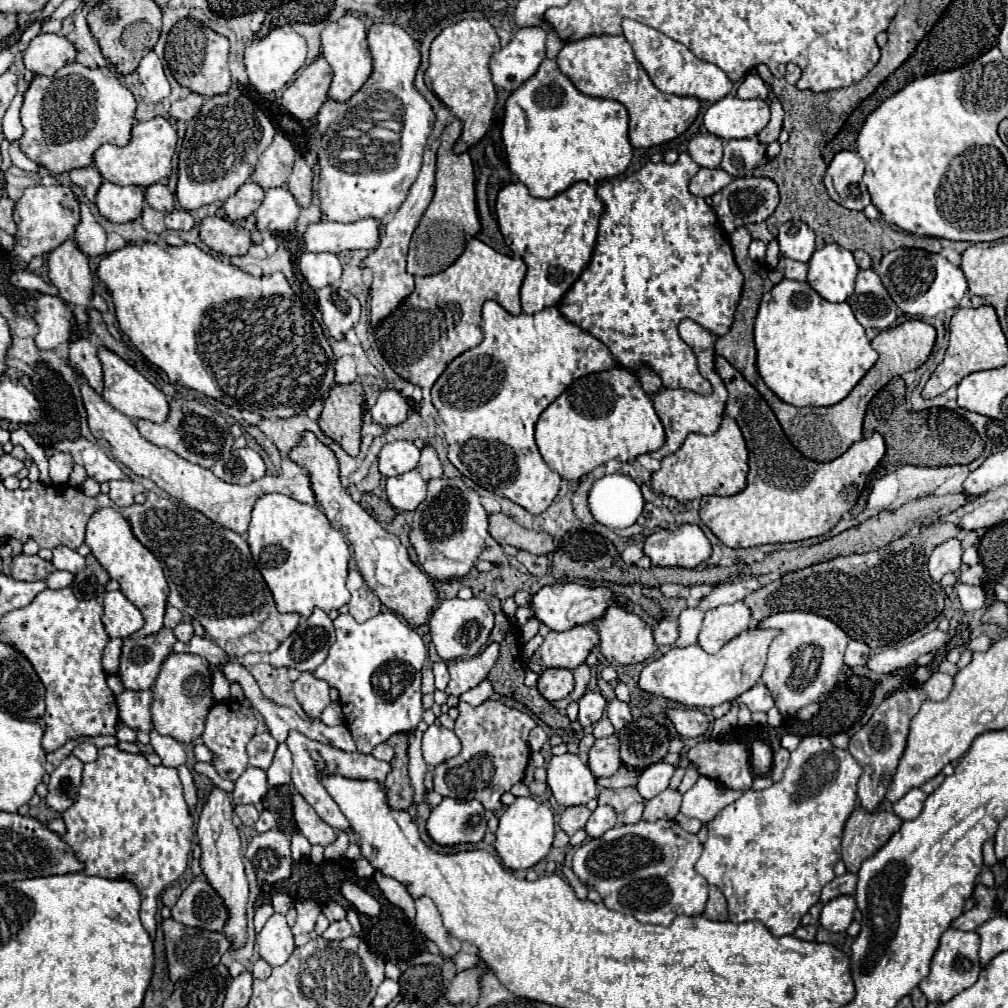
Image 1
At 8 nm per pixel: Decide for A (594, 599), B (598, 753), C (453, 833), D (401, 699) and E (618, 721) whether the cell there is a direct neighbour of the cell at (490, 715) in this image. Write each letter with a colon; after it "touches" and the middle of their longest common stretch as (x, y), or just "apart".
A: apart
B: apart
C: touches (469, 799)
D: apart
E: apart

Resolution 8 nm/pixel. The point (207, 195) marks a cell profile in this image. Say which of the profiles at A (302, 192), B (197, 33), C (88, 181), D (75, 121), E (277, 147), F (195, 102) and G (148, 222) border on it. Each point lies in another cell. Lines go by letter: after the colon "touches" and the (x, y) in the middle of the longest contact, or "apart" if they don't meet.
A: apart
B: touches (218, 94)
C: apart
D: apart
E: touches (261, 154)
F: touches (197, 112)
G: apart

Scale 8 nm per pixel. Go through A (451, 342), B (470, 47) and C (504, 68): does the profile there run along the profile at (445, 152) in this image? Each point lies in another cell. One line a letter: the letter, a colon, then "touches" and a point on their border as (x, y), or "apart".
A: touches (449, 264)
B: touches (462, 126)
C: apart

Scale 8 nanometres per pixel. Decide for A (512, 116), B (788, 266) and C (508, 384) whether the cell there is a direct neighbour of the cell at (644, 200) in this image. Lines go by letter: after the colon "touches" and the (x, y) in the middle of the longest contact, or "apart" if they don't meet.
A: touches (608, 179)
B: apart
C: touches (590, 334)

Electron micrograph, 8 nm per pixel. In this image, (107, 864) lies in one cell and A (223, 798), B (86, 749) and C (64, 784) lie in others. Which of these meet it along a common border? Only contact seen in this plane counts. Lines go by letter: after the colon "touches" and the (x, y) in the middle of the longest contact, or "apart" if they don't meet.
A: touches (194, 831)
B: touches (94, 759)
C: touches (78, 789)

